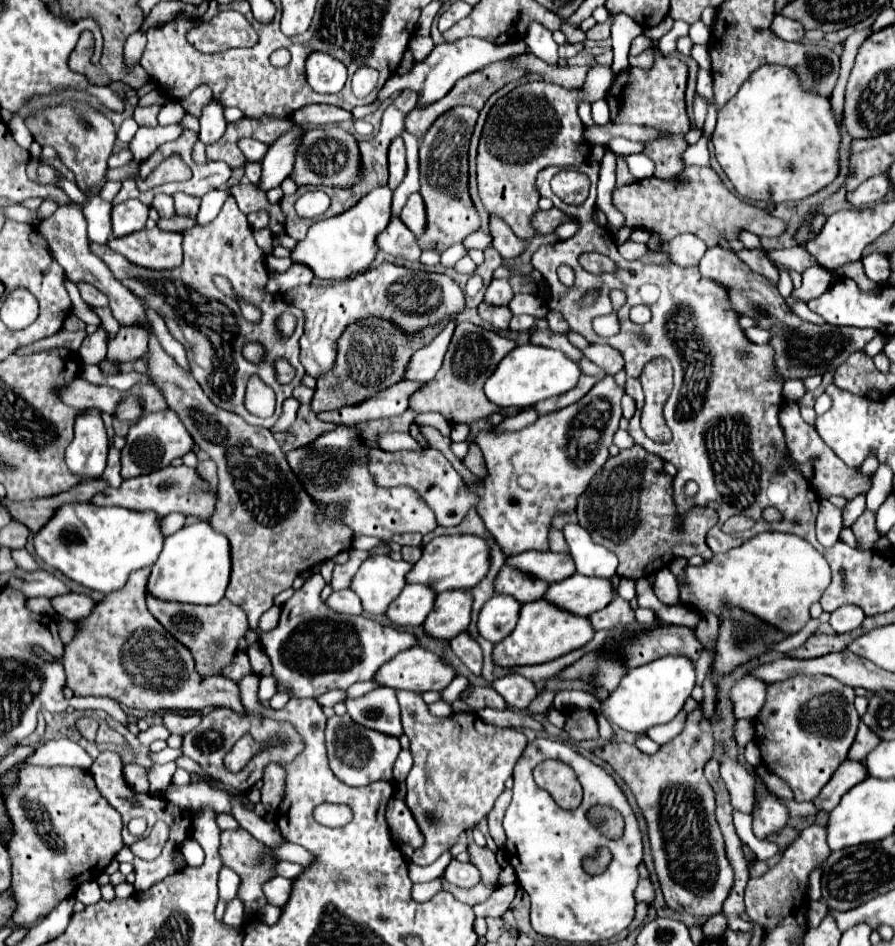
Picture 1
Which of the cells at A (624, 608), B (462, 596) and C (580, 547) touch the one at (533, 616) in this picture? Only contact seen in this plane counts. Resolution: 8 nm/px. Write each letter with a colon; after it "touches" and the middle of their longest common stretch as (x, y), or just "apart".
A: touches (591, 623)
B: apart
C: apart

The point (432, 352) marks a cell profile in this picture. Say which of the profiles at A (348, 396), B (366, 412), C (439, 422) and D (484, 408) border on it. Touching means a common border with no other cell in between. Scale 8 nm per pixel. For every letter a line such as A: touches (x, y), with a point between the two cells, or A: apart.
A: touches (424, 346)
B: touches (415, 379)
C: apart
D: touches (445, 354)

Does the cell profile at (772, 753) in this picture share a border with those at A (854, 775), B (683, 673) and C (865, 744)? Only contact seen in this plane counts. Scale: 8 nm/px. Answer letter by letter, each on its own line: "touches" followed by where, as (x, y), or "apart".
A: touches (830, 778)
B: apart
C: touches (854, 738)

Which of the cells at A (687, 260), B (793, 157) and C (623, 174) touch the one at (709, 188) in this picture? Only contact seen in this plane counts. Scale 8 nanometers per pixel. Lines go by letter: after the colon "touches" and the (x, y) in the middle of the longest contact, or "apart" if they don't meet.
A: touches (689, 233)
B: touches (741, 198)
C: touches (625, 184)

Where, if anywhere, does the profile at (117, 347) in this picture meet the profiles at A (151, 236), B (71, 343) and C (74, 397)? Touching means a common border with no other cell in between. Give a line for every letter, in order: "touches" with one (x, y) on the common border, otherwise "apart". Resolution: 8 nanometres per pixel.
A: apart
B: apart
C: apart

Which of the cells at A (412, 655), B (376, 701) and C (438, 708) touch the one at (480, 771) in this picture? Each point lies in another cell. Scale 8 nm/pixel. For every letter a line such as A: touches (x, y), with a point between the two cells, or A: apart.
A: touches (408, 690)
B: touches (399, 711)
C: touches (437, 716)

